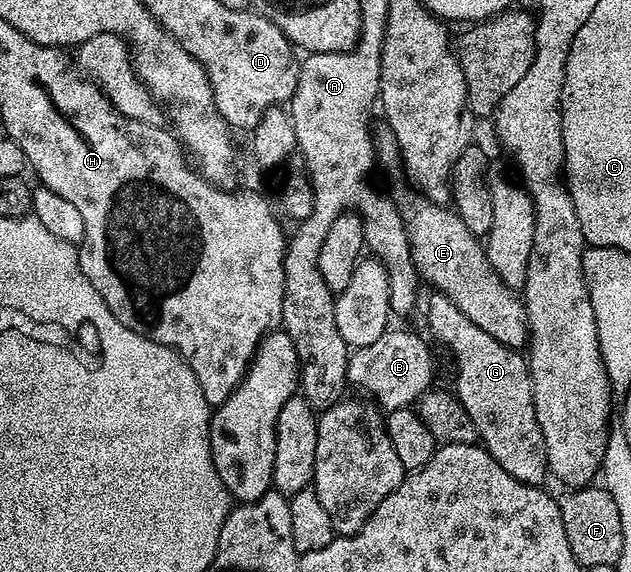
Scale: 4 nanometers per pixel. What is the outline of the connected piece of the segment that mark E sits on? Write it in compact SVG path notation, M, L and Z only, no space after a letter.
M403 186L390 191L390 198L400 210L417 275L427 286L429 283L439 294L450 297L478 329L490 333L490 337L502 341L502 345L523 348L528 341L528 313L524 300L494 273L481 236L470 233L451 206L433 203L411 186Z

